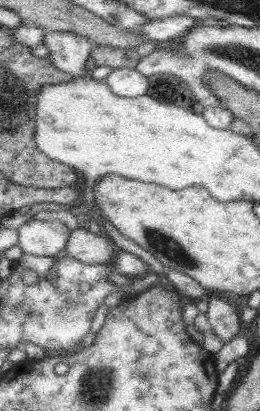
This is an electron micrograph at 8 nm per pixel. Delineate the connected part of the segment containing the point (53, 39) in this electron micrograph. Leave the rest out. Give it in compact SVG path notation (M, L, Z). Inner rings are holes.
M57 31L46 32L41 44L48 49L55 67L78 78L86 72L86 60L94 46L79 33Z

